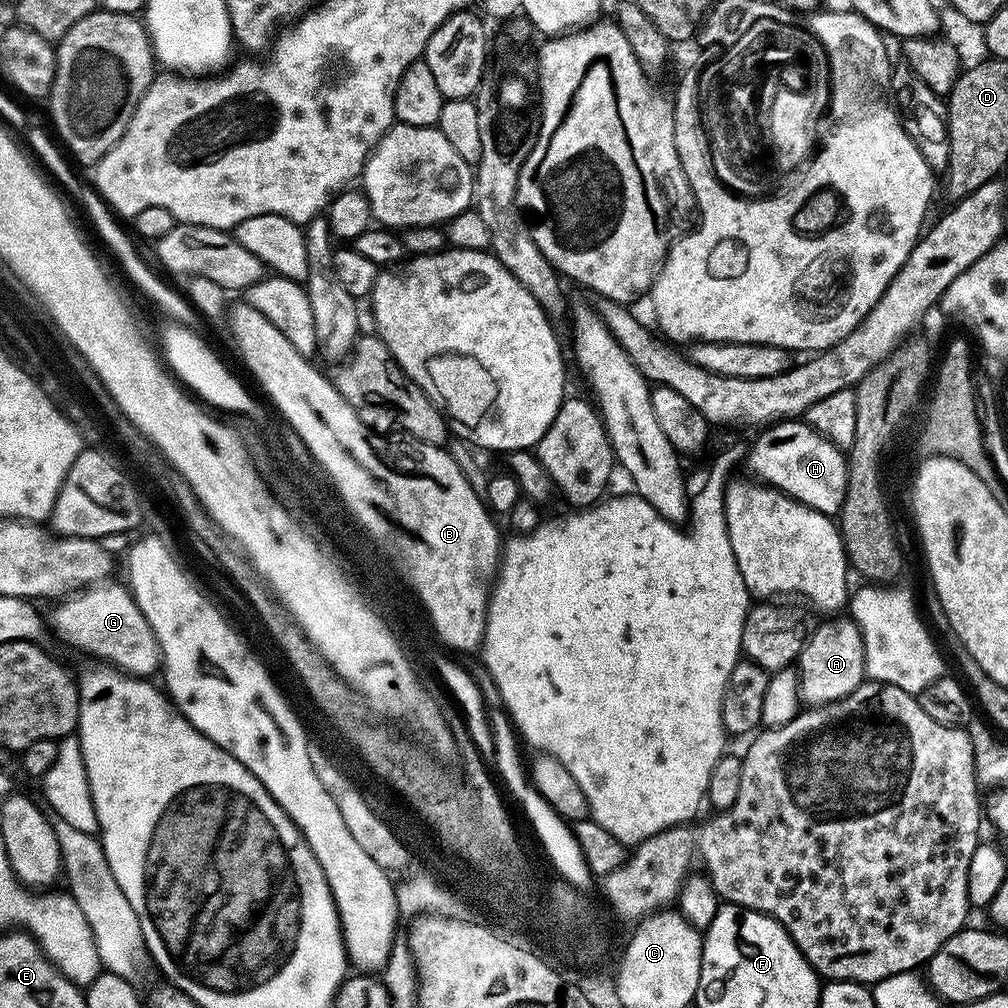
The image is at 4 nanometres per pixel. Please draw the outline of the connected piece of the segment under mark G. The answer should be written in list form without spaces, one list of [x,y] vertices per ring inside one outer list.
[[[112,583],[89,587],[65,599],[61,603],[65,604],[56,612],[56,628],[66,643],[96,656],[92,658],[97,661],[107,662],[134,676],[151,677],[151,672],[159,673],[162,668],[160,643],[131,591],[123,583]]]

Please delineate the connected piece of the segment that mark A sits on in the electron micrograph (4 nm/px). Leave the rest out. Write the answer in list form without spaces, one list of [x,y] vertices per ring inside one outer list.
[[[851,618],[828,620],[817,628],[813,627],[798,657],[798,675],[800,699],[808,706],[840,700],[852,693],[859,684],[865,683],[864,639],[856,621]]]

